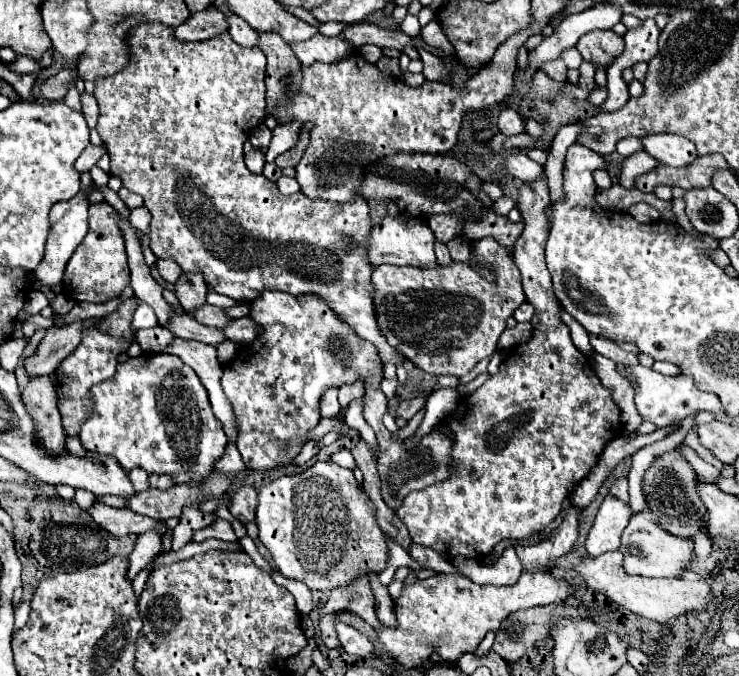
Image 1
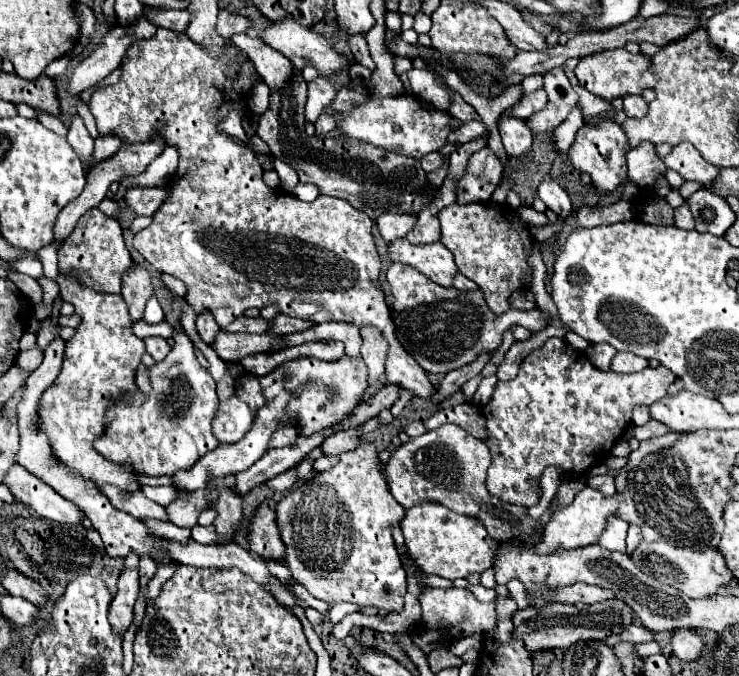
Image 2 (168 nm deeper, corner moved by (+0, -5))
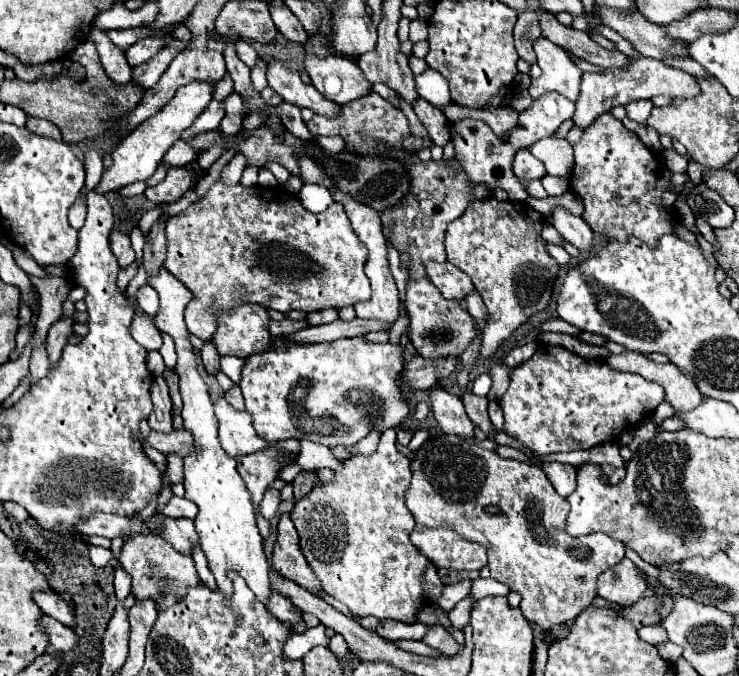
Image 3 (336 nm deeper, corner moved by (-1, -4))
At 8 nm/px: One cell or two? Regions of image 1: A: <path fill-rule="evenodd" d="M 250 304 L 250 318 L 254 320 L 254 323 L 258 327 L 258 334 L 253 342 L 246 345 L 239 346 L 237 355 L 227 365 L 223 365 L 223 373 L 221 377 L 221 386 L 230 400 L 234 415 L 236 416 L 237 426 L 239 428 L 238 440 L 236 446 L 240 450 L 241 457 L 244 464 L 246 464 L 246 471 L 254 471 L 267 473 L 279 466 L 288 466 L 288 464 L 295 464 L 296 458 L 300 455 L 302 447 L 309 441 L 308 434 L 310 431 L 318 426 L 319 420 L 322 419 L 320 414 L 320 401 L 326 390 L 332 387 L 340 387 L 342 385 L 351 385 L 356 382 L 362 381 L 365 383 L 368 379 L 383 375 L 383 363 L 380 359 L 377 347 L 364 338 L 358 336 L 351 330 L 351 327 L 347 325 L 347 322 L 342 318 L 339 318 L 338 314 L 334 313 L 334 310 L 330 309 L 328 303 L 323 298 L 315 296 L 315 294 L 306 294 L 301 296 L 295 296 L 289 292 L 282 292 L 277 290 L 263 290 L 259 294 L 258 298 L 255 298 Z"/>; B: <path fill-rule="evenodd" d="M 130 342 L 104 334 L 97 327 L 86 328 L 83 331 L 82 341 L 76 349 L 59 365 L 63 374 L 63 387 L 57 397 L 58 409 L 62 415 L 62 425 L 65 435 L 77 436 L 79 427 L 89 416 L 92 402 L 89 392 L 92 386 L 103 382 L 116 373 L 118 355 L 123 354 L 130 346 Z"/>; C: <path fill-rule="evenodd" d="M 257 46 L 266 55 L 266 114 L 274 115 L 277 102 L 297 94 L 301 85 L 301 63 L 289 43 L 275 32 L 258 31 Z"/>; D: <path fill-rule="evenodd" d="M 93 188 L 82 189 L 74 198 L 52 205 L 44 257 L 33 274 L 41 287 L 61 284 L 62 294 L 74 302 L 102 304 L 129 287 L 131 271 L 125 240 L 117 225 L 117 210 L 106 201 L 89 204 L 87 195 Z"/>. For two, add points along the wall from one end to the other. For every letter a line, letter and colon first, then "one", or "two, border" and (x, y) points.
A: one
B: one
C: one
D: two, border (89, 204), (88, 228), (83, 239), (65, 263), (61, 283)

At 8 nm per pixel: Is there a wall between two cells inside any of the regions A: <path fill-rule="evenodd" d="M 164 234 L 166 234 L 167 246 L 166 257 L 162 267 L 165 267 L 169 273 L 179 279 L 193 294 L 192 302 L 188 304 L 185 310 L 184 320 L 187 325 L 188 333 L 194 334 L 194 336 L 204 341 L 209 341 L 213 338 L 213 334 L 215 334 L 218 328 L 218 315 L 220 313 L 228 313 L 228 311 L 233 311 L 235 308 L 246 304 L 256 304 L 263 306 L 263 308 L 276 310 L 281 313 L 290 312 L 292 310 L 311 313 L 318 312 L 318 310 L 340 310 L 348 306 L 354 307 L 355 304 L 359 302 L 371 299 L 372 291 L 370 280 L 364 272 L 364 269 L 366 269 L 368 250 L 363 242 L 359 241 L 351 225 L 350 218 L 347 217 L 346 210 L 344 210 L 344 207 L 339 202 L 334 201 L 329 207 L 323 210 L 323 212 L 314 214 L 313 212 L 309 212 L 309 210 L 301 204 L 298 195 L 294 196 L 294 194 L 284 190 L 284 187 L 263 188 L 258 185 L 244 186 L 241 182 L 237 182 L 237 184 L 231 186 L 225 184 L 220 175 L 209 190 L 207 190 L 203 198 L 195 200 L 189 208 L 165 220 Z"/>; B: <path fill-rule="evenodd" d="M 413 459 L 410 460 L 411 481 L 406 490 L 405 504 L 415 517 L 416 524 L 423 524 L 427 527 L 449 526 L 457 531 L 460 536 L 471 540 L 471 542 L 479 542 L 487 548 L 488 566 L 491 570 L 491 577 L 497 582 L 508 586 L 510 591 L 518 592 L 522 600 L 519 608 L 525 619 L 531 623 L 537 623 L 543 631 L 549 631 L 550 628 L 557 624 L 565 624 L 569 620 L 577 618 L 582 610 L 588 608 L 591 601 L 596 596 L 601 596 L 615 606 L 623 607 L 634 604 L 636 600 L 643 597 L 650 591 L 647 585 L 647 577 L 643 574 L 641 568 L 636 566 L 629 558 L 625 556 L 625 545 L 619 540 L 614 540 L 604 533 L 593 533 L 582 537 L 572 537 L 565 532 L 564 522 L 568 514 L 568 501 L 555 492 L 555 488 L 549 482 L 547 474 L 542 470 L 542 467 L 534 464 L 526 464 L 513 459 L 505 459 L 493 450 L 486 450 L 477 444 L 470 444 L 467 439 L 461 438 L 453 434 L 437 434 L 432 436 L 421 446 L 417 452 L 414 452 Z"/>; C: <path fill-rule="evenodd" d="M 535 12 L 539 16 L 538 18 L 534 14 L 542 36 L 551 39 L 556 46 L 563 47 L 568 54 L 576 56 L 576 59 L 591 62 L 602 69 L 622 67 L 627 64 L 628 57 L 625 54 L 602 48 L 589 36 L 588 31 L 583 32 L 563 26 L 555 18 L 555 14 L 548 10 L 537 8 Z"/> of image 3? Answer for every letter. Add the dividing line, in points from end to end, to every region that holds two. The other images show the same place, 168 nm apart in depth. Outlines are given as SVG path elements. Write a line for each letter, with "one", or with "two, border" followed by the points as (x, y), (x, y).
A: one
B: two, border (625, 557), (613, 567), (606, 569), (596, 579), (596, 595)
C: one

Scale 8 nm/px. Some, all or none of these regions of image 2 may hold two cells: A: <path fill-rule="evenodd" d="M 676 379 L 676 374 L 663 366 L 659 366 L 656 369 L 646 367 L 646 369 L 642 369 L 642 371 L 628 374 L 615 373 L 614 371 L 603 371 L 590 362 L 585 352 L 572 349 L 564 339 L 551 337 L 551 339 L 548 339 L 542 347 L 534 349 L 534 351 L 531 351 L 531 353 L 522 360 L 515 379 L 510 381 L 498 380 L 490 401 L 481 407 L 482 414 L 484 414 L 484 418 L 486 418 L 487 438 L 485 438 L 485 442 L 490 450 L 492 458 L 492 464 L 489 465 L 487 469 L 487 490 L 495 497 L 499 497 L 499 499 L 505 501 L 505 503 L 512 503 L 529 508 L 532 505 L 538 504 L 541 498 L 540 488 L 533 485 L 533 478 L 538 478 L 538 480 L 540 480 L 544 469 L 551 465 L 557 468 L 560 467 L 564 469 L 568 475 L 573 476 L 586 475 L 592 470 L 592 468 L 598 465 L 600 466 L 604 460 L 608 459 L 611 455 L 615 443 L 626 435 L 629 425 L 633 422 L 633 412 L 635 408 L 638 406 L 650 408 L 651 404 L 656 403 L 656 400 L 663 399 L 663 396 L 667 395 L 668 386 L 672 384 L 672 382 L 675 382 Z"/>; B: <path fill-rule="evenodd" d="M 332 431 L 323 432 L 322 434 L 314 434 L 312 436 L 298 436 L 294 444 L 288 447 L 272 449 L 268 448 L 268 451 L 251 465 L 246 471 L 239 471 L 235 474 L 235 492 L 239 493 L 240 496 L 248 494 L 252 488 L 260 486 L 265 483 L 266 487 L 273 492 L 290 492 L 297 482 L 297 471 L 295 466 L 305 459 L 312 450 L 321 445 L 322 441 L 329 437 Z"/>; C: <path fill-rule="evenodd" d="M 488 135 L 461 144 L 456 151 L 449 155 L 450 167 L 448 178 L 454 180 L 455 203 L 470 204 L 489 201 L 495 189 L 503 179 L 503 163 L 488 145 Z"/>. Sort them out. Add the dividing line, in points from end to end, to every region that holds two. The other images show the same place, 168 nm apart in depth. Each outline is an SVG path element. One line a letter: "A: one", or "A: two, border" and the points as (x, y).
A: one
B: two, border (294, 468), (291, 467), (288, 470), (284, 470), (265, 483)
C: two, border (486, 146), (477, 150), (467, 160), (460, 176), (453, 179)

